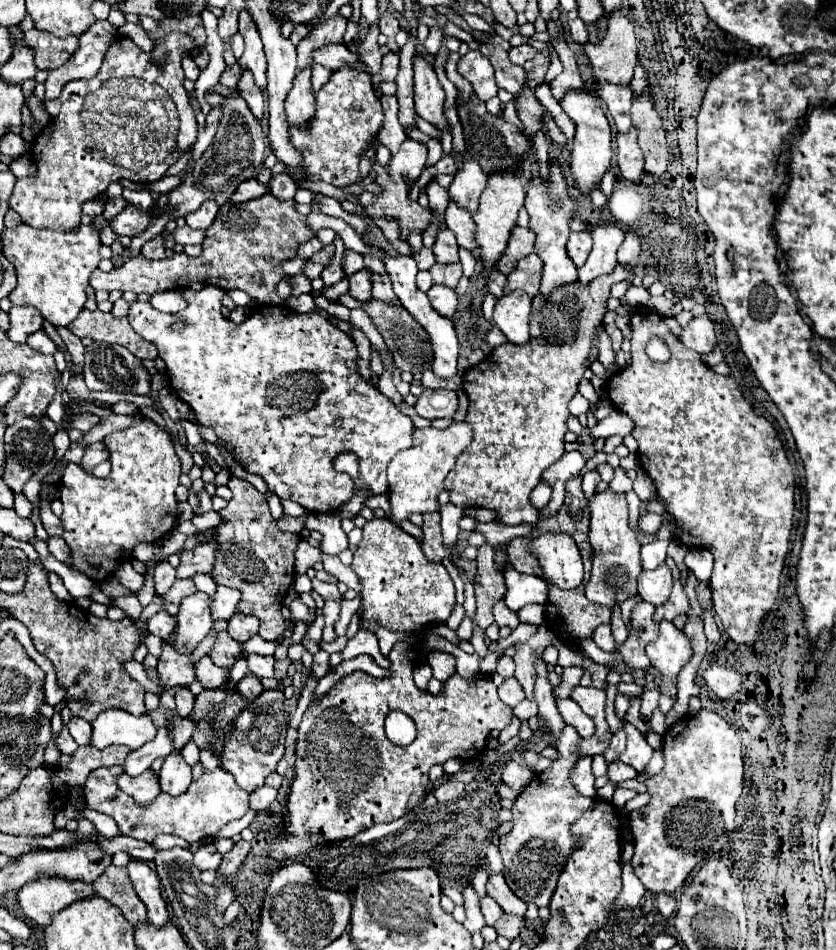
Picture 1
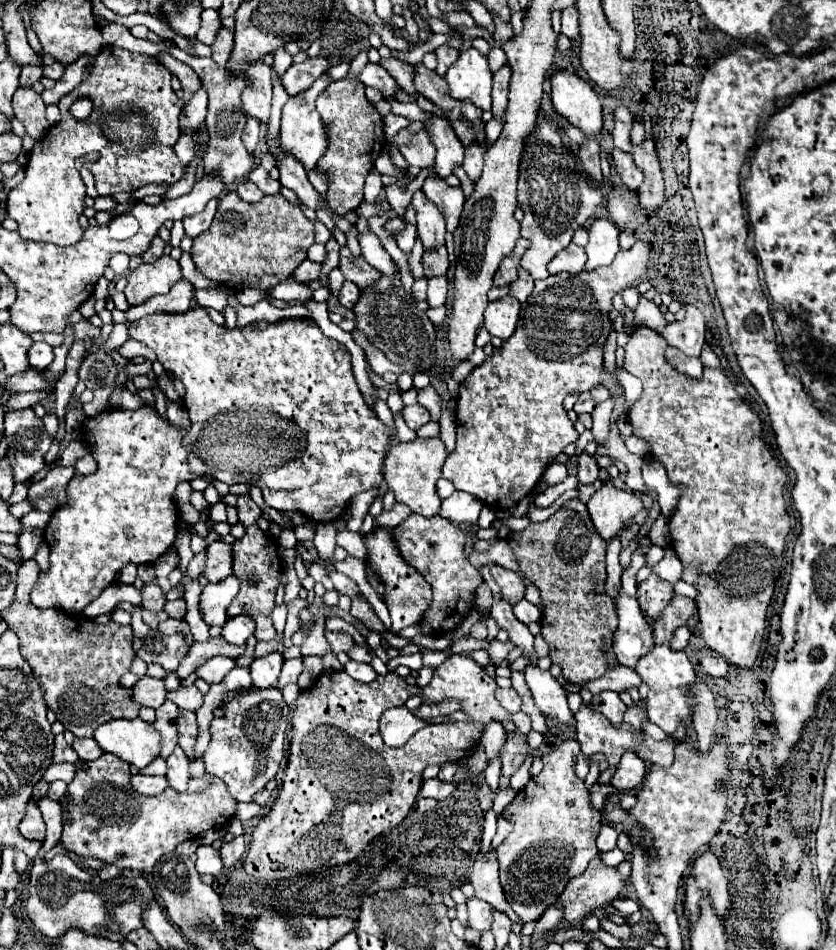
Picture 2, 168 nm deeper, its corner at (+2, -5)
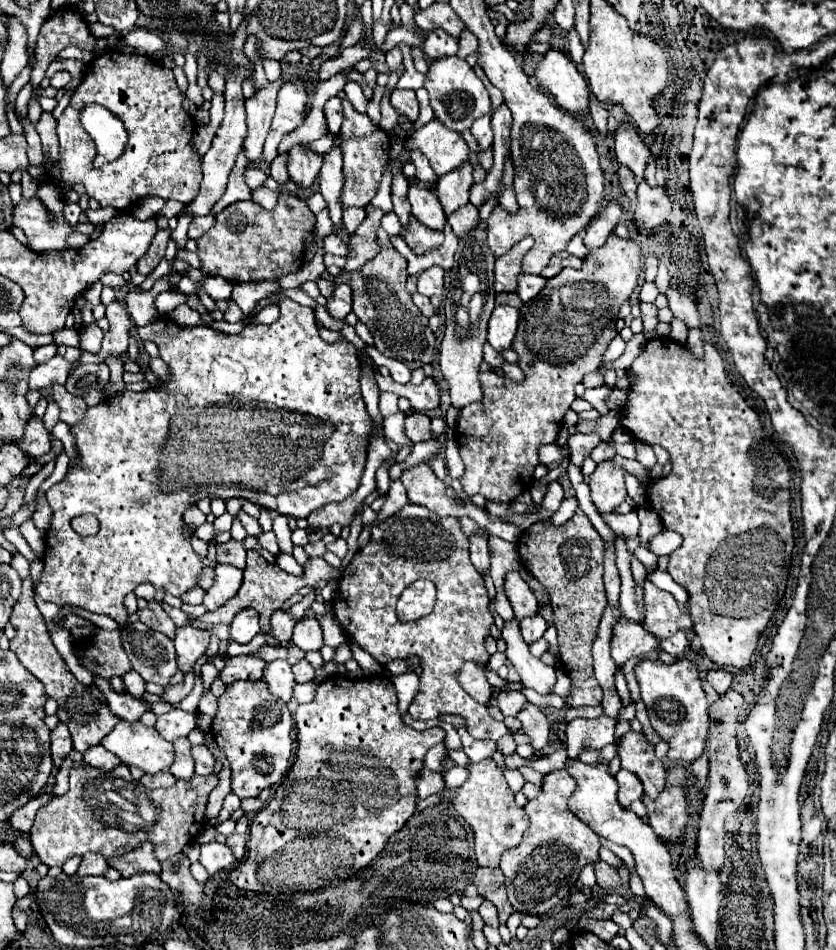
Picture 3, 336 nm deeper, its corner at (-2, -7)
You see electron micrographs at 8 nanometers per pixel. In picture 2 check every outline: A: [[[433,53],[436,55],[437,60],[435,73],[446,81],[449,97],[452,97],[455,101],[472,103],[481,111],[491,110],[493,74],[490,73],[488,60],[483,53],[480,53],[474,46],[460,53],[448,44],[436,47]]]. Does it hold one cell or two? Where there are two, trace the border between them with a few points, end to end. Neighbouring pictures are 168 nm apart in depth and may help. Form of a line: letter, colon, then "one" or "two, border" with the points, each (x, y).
A: two, border (460, 53), (445, 70), (443, 77)

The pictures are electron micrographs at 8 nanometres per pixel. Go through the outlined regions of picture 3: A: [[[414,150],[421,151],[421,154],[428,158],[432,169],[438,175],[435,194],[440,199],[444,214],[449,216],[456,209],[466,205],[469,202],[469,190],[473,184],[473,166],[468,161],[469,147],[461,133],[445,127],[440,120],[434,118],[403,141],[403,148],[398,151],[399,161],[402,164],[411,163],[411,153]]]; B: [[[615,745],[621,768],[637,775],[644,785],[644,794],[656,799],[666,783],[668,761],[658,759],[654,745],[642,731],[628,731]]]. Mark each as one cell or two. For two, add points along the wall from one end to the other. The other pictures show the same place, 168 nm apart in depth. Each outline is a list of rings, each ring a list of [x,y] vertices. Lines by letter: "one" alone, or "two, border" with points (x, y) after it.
A: two, border (468, 162), (464, 161), (438, 178)
B: one

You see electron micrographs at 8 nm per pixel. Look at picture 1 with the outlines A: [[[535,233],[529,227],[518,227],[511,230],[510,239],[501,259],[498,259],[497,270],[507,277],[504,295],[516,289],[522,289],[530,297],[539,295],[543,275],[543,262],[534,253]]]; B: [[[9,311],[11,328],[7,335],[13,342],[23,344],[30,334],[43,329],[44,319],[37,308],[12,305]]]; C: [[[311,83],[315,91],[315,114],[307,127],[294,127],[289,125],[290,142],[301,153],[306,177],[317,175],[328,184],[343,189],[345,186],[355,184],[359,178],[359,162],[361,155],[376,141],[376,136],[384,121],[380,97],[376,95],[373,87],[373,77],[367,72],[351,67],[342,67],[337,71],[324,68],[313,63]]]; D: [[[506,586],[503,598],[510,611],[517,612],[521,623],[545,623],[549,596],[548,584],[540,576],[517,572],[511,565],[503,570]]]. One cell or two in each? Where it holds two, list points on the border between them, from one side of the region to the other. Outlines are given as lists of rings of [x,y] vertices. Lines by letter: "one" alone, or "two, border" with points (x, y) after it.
A: two, border (532, 251), (524, 255), (507, 276)
B: one
C: two, border (333, 71), (317, 90), (317, 93)
D: two, border (545, 605), (527, 603), (517, 612)

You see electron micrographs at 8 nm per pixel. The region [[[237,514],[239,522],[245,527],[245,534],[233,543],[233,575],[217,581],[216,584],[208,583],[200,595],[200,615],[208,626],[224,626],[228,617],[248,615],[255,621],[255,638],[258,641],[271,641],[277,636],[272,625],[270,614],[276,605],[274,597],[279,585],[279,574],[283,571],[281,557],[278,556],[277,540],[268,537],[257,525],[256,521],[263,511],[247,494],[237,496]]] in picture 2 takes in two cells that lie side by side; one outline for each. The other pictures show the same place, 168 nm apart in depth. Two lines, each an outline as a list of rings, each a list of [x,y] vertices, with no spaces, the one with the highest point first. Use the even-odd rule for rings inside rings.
[[[247,494],[237,496],[237,514],[239,522],[245,527],[245,534],[233,543],[233,575],[240,580],[240,590],[227,610],[228,617],[237,615],[248,615],[255,621],[255,638],[258,641],[271,641],[277,636],[276,629],[272,625],[270,614],[276,605],[274,597],[279,585],[279,574],[283,571],[281,557],[278,556],[277,540],[268,537],[257,525],[256,521],[261,517],[263,511]]]
[[[229,575],[216,584],[208,583],[200,595],[200,615],[208,626],[224,626],[228,619],[227,610],[240,590],[240,580],[236,575]]]

